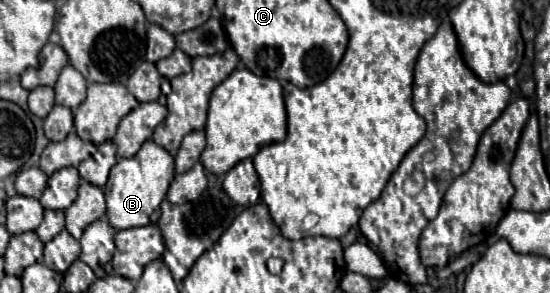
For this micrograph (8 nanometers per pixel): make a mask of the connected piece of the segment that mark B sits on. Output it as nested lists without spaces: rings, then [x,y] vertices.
[[[146,141],[142,149],[130,159],[118,159],[112,167],[104,187],[108,205],[108,223],[114,229],[132,229],[158,223],[160,203],[166,197],[170,181],[174,179],[174,157],[154,141]]]

